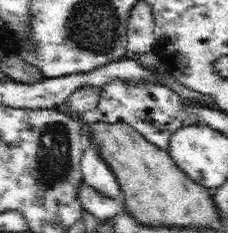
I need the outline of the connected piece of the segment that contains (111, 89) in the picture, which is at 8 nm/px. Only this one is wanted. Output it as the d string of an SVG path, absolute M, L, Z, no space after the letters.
M157 79L128 82L127 80L112 80L101 88L98 106L94 111L96 121L104 123L126 123L138 130L144 138L156 144L158 148L168 151L170 136L180 129L188 113L184 99L168 86L162 85Z

